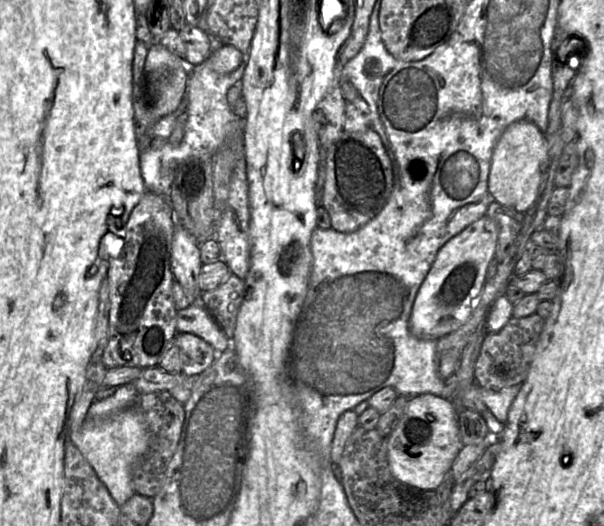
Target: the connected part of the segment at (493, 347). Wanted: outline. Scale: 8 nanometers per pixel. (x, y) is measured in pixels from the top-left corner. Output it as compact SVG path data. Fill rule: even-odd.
M538 314L512 317L500 331L486 333L474 365L477 384L486 389L500 389L522 384L529 373L545 320Z

